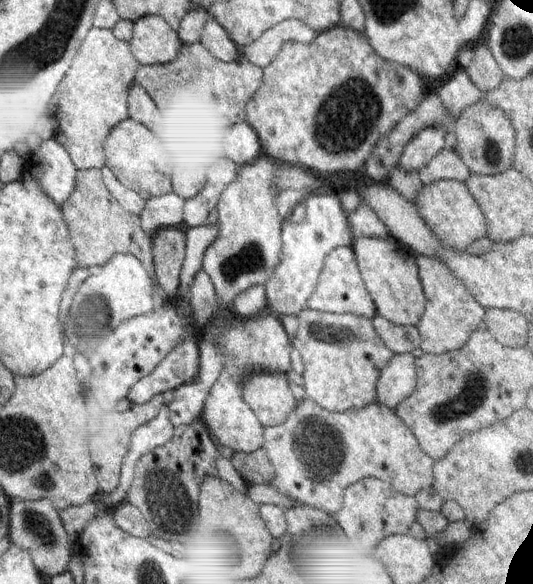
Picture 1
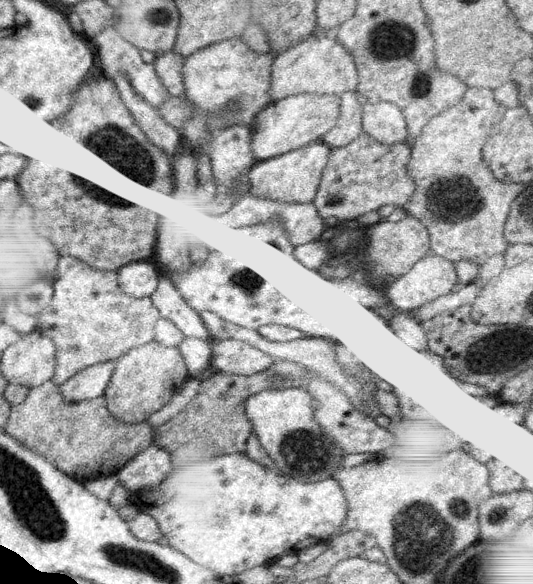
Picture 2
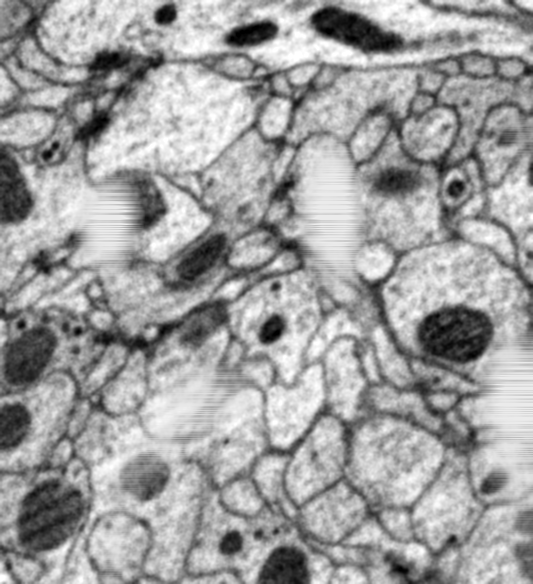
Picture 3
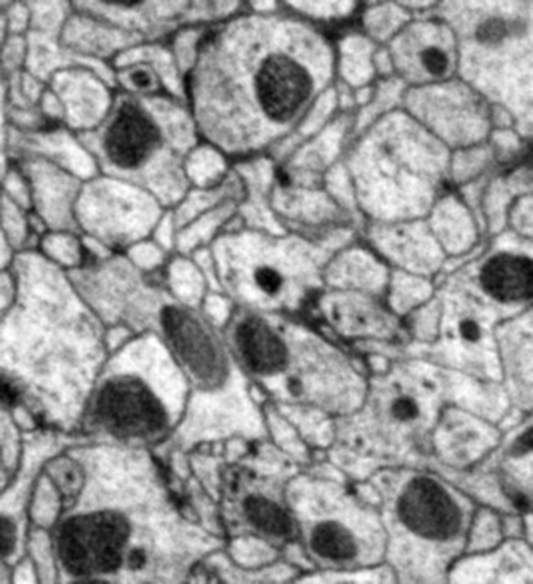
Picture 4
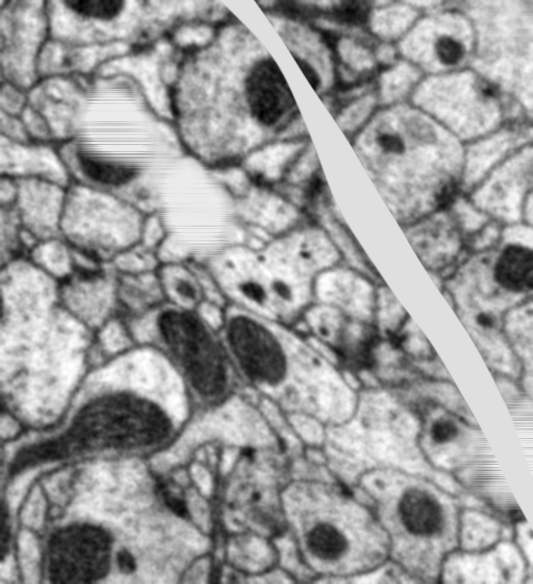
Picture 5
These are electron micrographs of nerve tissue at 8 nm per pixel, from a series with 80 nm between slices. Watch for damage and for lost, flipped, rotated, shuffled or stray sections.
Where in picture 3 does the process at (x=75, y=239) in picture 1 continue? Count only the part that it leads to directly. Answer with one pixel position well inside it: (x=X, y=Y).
(x=238, y=188)

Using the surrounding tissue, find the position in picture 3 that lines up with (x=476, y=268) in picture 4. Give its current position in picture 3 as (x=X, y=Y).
(x=294, y=542)

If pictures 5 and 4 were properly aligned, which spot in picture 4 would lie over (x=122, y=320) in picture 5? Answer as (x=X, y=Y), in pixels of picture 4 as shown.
(x=135, y=312)

